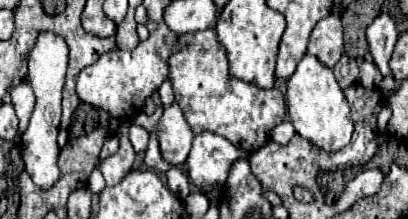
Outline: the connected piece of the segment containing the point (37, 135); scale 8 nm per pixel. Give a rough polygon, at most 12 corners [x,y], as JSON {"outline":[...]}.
{"outline":[[41,33],[27,83],[37,103],[21,135],[25,171],[57,181],[65,41]]}

